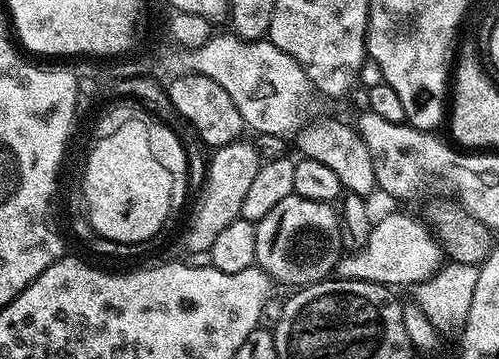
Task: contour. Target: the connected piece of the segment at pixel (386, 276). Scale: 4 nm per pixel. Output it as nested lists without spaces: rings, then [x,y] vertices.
[[[386,215],[373,224],[364,248],[343,258],[340,275],[343,279],[380,283],[391,289],[409,288],[433,276],[443,263],[444,252],[425,222],[421,223],[410,215]]]

